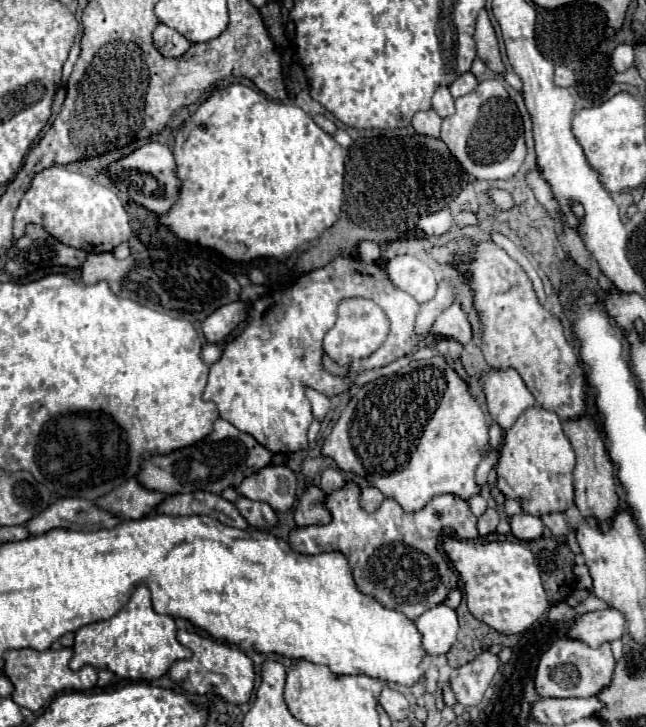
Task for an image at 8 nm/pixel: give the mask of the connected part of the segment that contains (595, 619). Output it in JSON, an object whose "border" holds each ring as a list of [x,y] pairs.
{"border":[[[609,608],[579,616],[567,636],[583,640],[585,644],[595,648],[601,642],[611,642],[621,638],[623,632],[625,632],[625,614],[617,612],[615,608]]]}

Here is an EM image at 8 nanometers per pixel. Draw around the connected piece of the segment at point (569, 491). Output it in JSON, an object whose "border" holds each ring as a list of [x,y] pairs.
{"border":[[[531,406],[505,432],[505,446],[497,462],[497,486],[505,498],[521,500],[527,514],[565,512],[573,502],[573,468],[575,454],[561,430],[559,416],[541,406]]]}

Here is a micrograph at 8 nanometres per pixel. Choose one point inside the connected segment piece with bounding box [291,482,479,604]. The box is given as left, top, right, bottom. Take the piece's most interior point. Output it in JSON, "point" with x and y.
{"point":[394,555]}

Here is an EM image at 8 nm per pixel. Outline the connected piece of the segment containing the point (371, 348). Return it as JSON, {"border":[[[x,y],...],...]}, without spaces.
{"border":[[[349,298],[339,304],[339,318],[335,326],[327,332],[323,340],[323,348],[333,362],[345,366],[355,358],[365,358],[373,354],[385,342],[387,334],[389,334],[389,320],[375,302],[365,298]]]}

